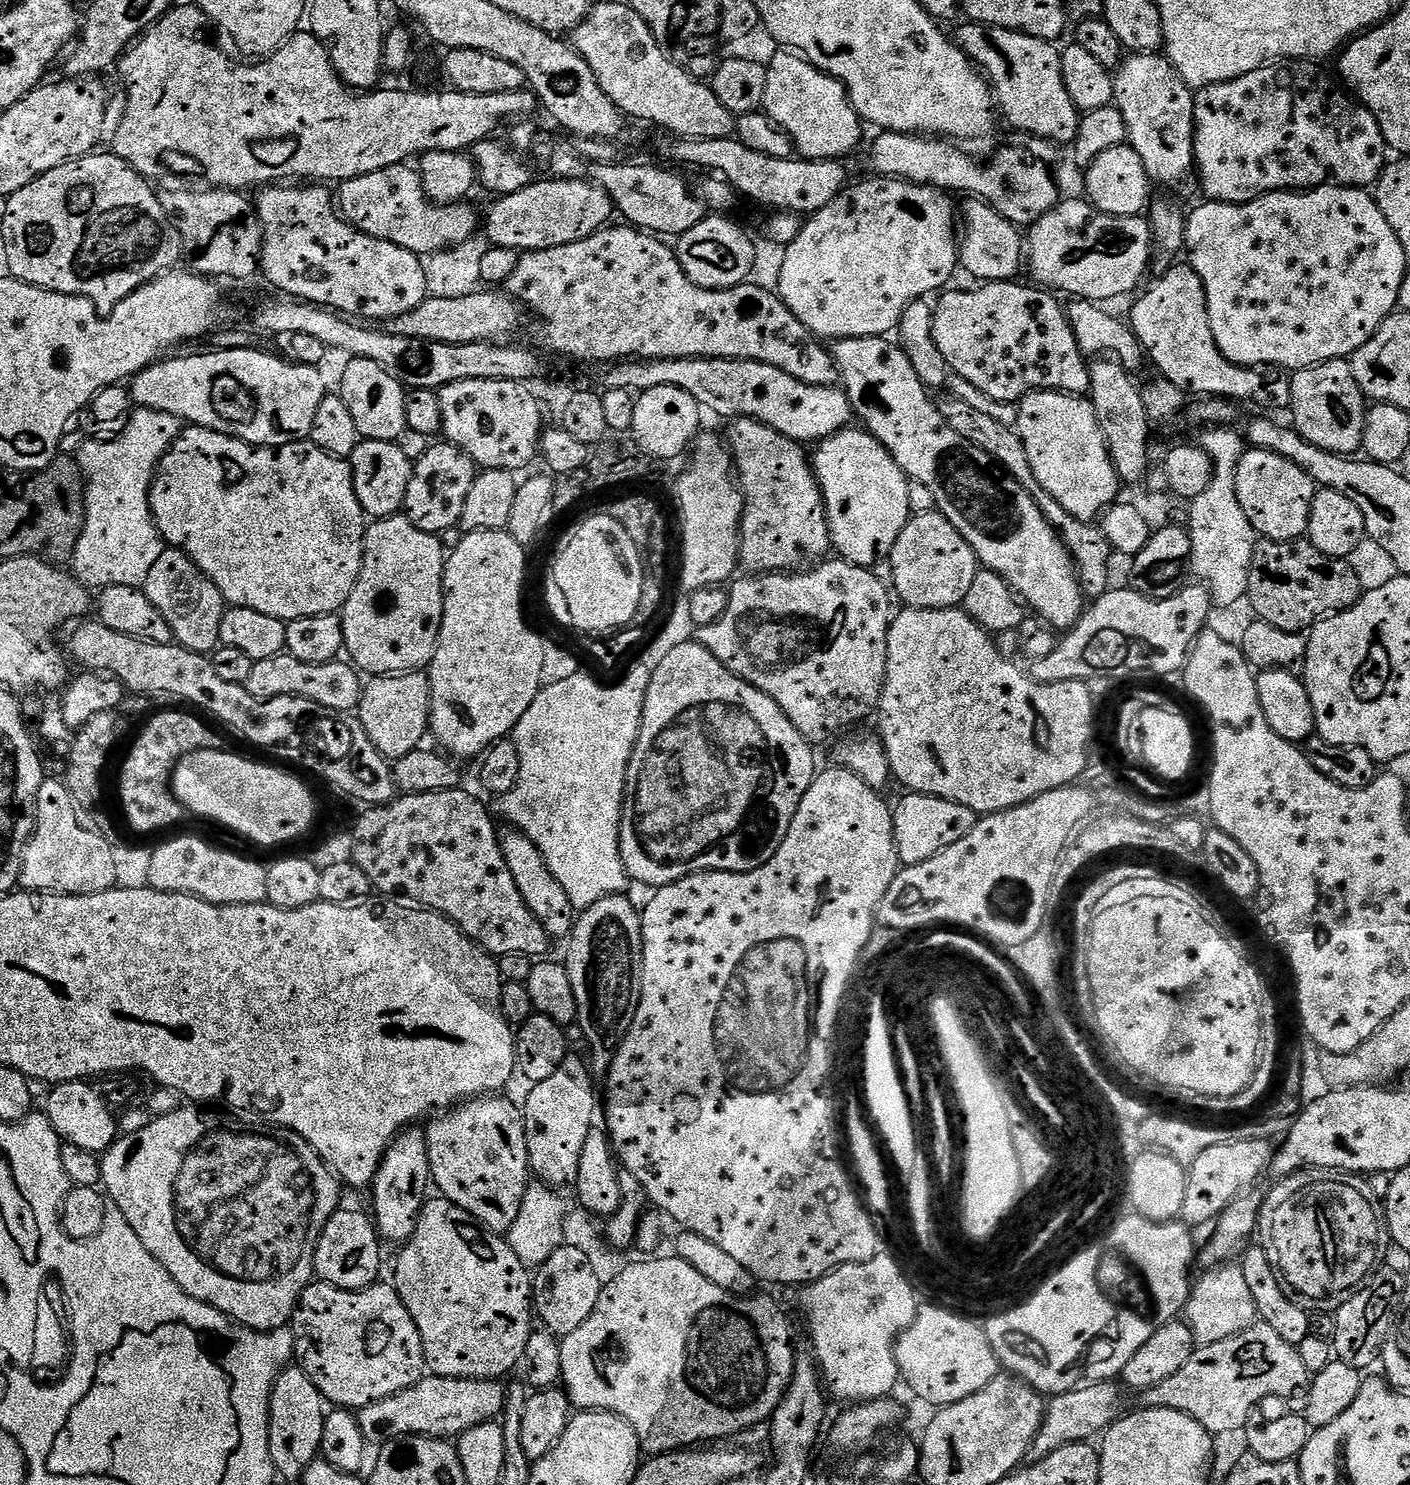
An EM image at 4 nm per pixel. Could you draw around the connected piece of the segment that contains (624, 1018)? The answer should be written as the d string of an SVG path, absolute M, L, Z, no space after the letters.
M627 895L607 896L602 902L583 909L576 917L572 935L566 941L568 960L566 967L570 974L570 986L574 986L576 1018L586 1038L592 1043L590 1067L593 1073L604 1074L610 1065L620 1044L626 1038L634 1022L634 1014L640 1001L640 971L644 965L644 947L642 946L642 926L638 908L628 901Z

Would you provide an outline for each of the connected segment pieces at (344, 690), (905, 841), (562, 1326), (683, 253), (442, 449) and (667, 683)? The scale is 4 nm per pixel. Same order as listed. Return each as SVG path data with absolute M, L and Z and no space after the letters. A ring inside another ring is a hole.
M281 654L274 658L254 660L254 670L250 670L250 678L246 678L244 688L254 698L273 700L283 696L301 696L317 704L320 710L332 714L344 714L359 709L362 691L362 676L351 663L337 658L325 664L302 662L298 658ZM361 679L361 680L360 680Z
M921 792L904 794L904 797L892 808L894 842L901 865L926 862L926 858L934 858L934 854L942 854L946 846L954 846L954 842L962 842L962 838L966 838L966 834L974 830L977 819L978 813L958 802L927 796Z
M561 1246L558 1250L554 1250L554 1254L550 1254L550 1258L546 1258L544 1264L535 1269L532 1285L535 1315L538 1317L539 1323L548 1327L555 1336L561 1338L569 1336L574 1330L578 1330L578 1326L582 1326L582 1322L586 1322L586 1318L590 1318L590 1314L594 1314L594 1305L598 1303L601 1287L586 1254L576 1248Z
M724 214L705 215L698 226L675 241L674 251L680 260L682 270L694 282L703 288L733 288L745 283L756 264L756 248L752 240Z
M447 442L436 443L426 450L426 454L422 454L420 460L415 461L402 512L410 523L418 526L418 530L445 534L459 525L462 506L466 506L466 494L470 494L470 486L474 486L478 466L458 446Z
M685 642L674 646L674 650L670 650L670 654L662 658L662 662L658 662L658 670L654 670L652 681L646 690L640 736L636 739L628 763L624 787L624 813L620 819L620 853L624 868L628 871L629 881L636 883L637 880L640 884L649 884L649 889L655 890L687 876L693 876L696 872L753 872L766 866L766 862L770 862L770 858L778 854L778 846L782 846L790 830L790 822L794 822L794 814L806 790L810 790L812 779L816 777L818 765L812 752L815 752L813 745L796 729L794 722L786 718L778 702L774 702L765 692L735 676L699 642Z

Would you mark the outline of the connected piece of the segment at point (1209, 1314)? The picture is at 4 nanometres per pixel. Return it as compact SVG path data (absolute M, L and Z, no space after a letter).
M1226 1262L1220 1267L1211 1267L1200 1280L1195 1283L1188 1297L1188 1304L1184 1316L1188 1327L1191 1329L1193 1339L1199 1345L1222 1342L1245 1332L1257 1321L1254 1298L1251 1297L1247 1287L1246 1278L1237 1263Z

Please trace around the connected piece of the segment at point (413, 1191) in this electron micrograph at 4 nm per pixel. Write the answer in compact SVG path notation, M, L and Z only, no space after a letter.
M409 1126L392 1141L392 1145L384 1152L382 1162L372 1179L371 1215L374 1217L376 1235L381 1241L388 1240L395 1246L407 1244L418 1226L418 1217L424 1208L425 1200L430 1196L432 1171L428 1157L428 1137L425 1129L420 1126Z

